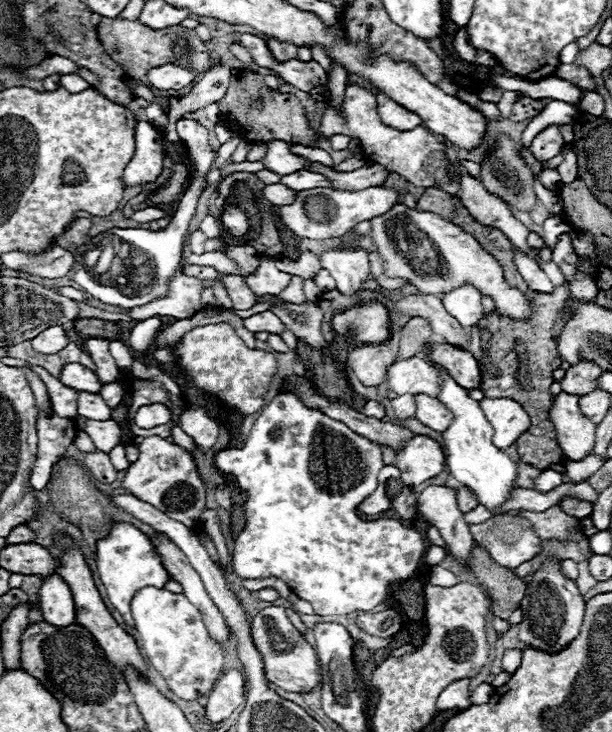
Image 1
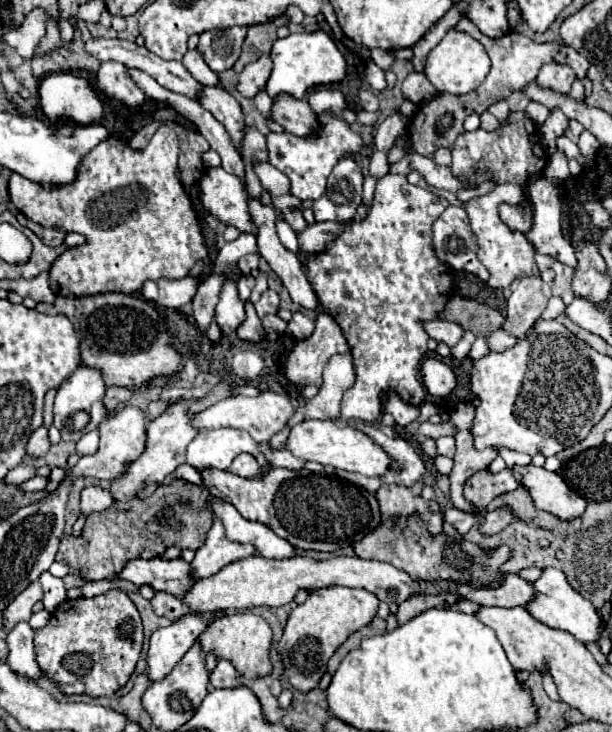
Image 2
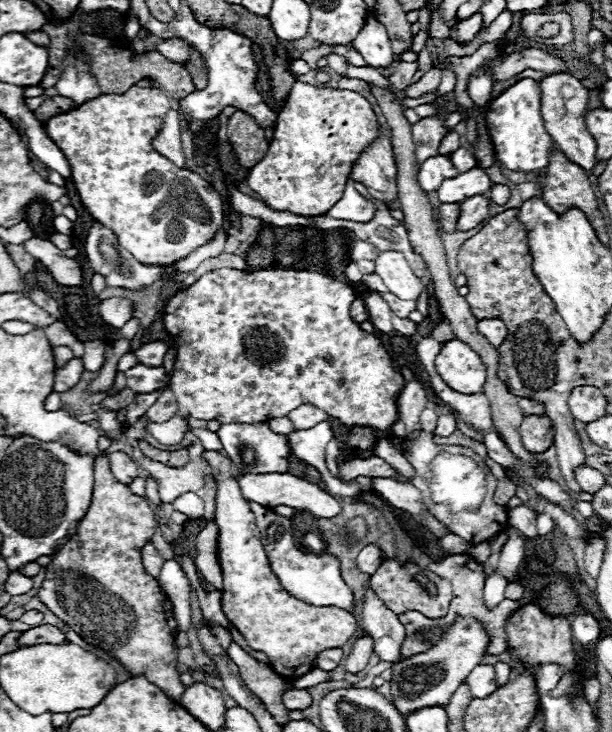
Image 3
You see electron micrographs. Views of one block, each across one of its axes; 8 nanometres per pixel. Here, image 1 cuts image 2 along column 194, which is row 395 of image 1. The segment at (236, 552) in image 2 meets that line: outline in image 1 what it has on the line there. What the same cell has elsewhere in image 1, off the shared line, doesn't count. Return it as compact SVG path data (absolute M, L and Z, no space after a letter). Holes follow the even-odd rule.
M560 392L556 398L552 398L552 406L548 410L550 422L558 434L558 446L568 460L582 460L594 446L596 424L580 412L578 400L580 398L576 394Z

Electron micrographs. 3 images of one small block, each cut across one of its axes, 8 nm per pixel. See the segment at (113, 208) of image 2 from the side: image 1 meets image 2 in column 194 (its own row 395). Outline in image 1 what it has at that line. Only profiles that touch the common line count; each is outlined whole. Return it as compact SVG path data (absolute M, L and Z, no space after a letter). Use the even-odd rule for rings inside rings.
M226 322L198 326L190 330L180 346L172 348L176 362L194 378L194 384L204 392L220 398L230 408L236 408L240 414L254 414L262 408L262 396L270 384L272 374L276 372L276 358L264 350L248 348Z

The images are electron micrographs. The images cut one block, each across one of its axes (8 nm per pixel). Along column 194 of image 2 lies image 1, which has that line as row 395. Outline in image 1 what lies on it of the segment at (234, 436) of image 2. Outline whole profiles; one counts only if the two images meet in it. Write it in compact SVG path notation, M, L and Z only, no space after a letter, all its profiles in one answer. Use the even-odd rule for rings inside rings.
M440 368L442 374L442 390L438 394L438 400L442 404L446 404L454 416L452 424L448 426L446 432L442 432L442 440L444 440L444 448L446 448L446 468L448 472L462 484L468 486L480 500L480 504L488 506L488 508L496 508L500 506L510 488L514 488L514 478L516 478L516 464L500 450L492 444L492 426L486 420L482 408L478 406L476 400L472 400L468 396L468 392L458 386L452 376Z

